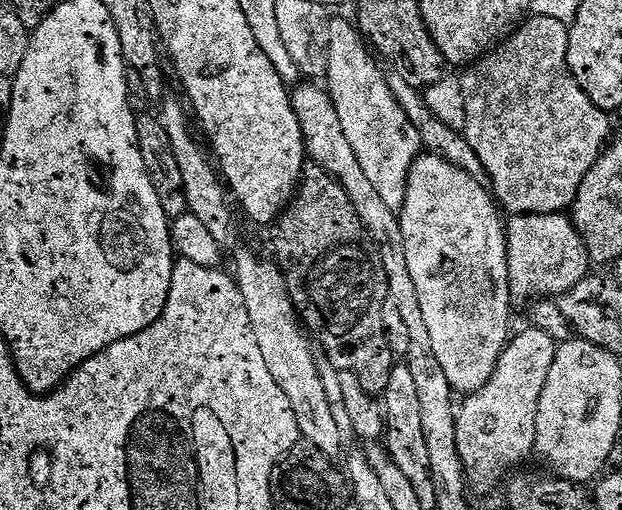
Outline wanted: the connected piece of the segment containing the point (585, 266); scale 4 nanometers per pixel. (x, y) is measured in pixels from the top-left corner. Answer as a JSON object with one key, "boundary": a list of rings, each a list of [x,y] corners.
{"boundary":[[[562,212],[513,215],[503,233],[509,264],[508,292],[526,299],[557,299],[590,276],[591,262],[572,220]]]}

